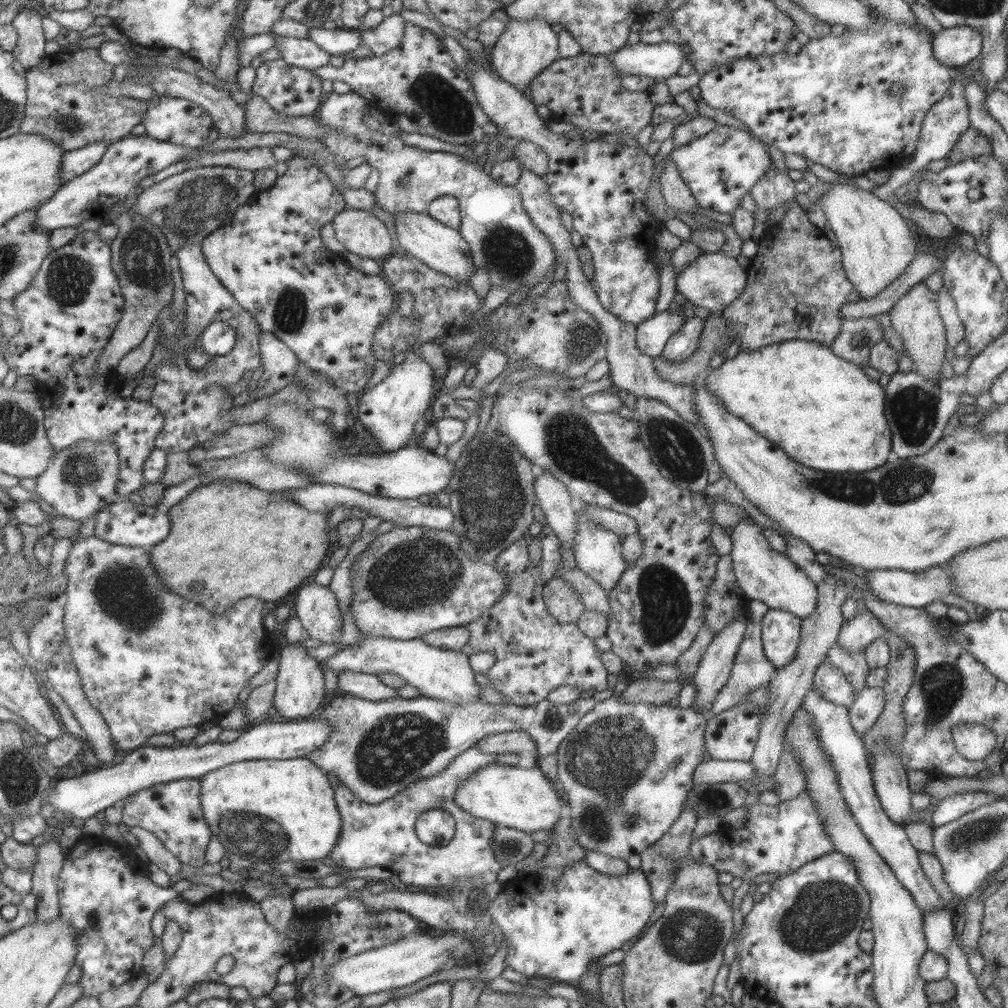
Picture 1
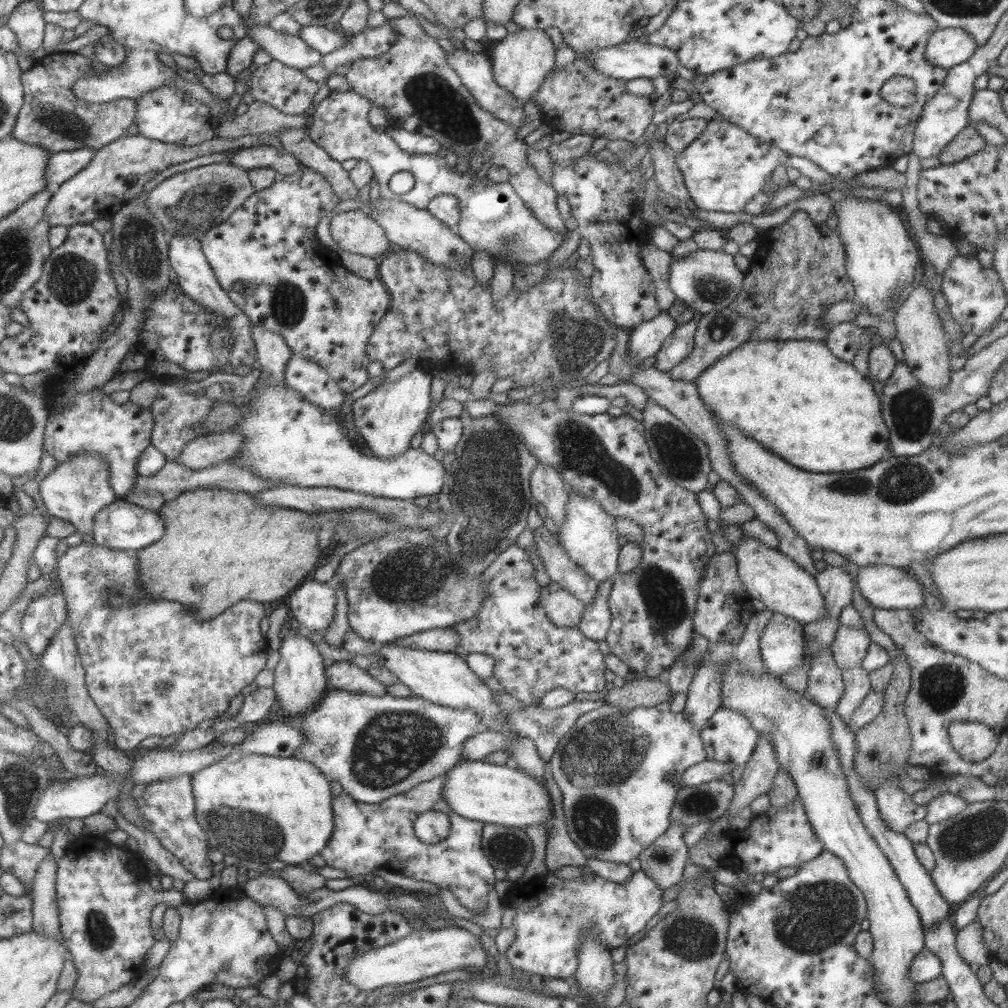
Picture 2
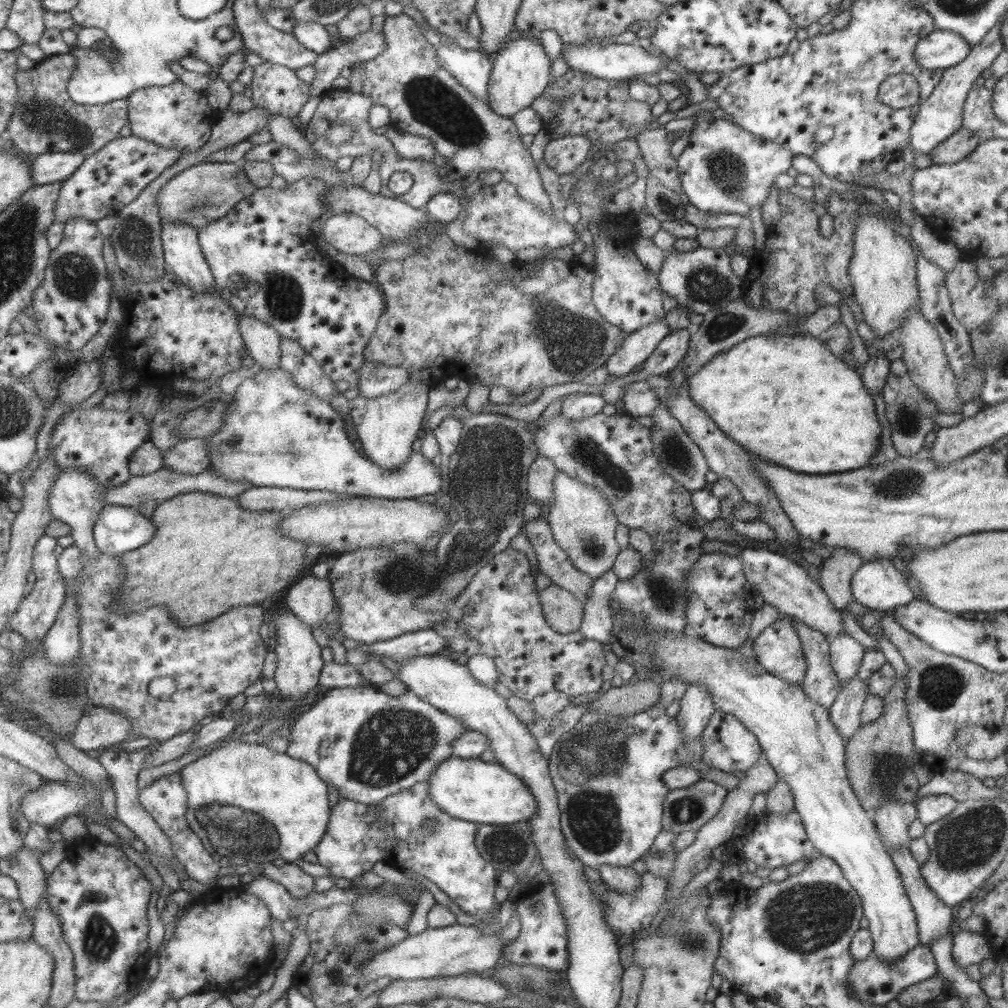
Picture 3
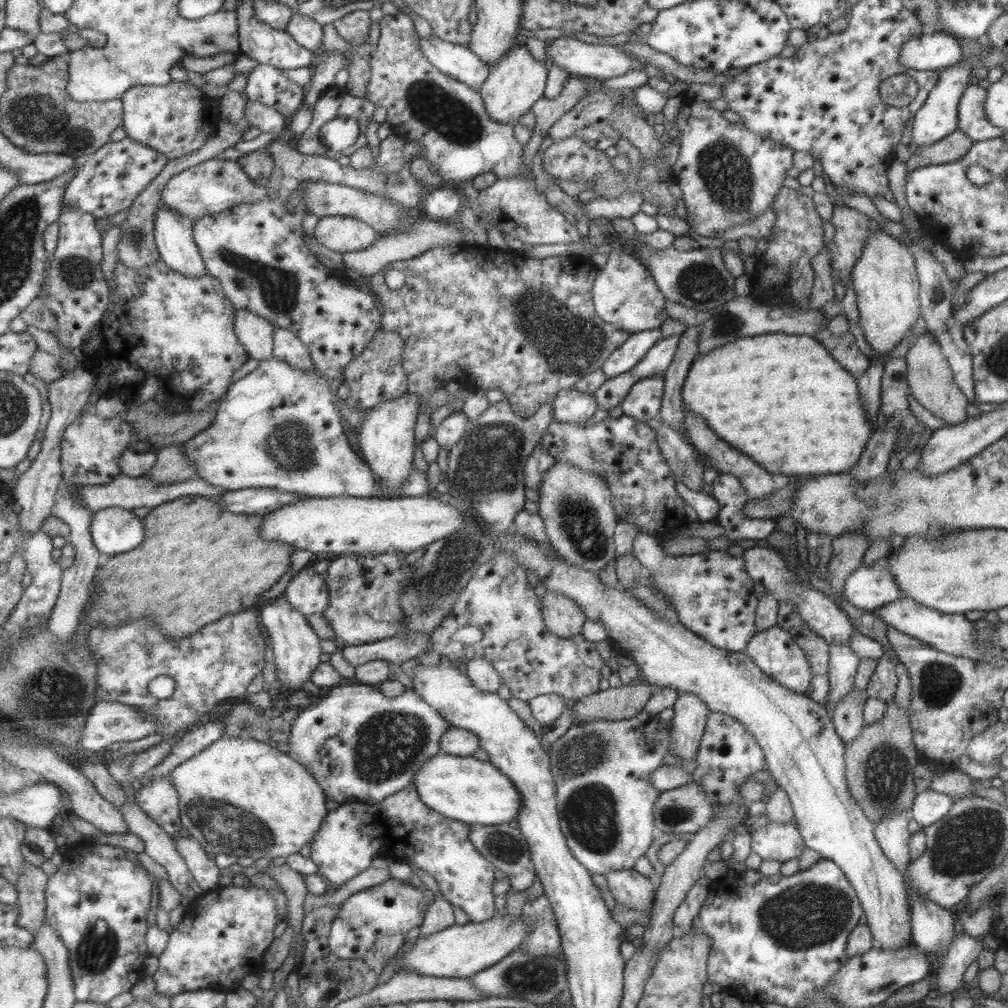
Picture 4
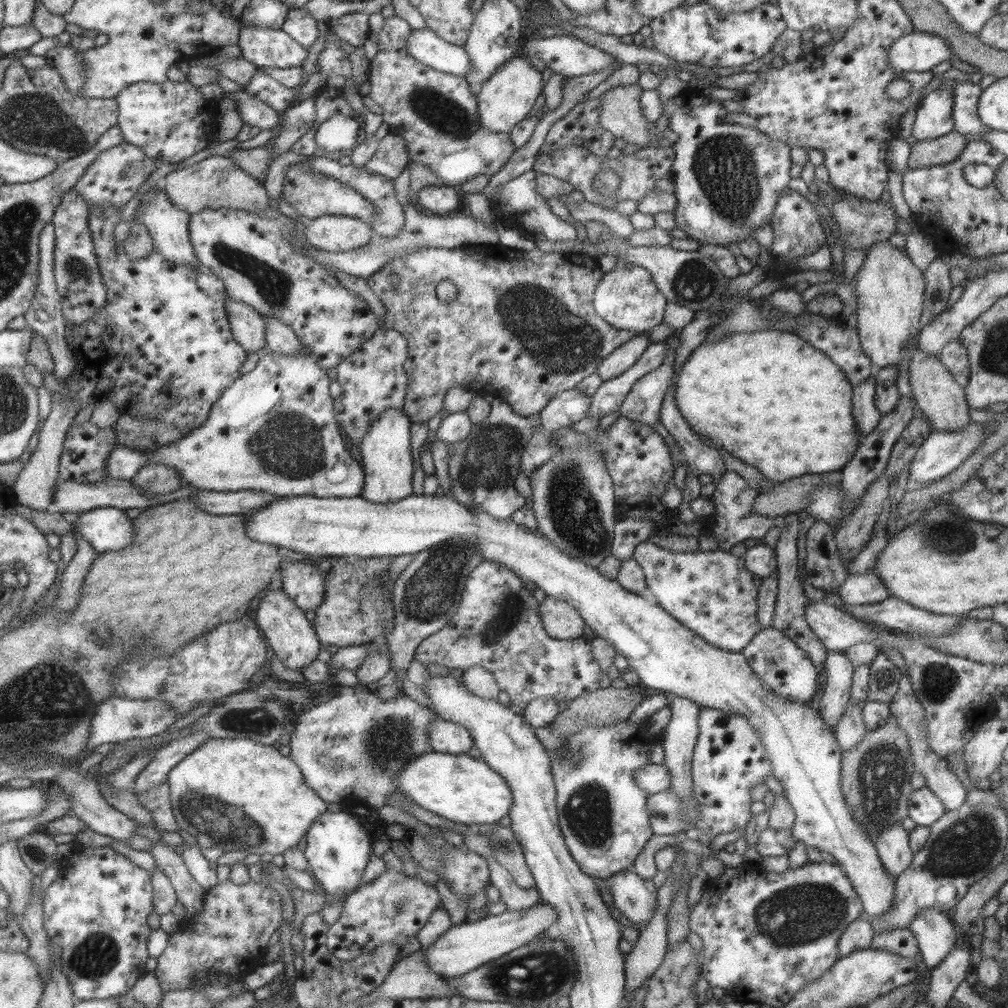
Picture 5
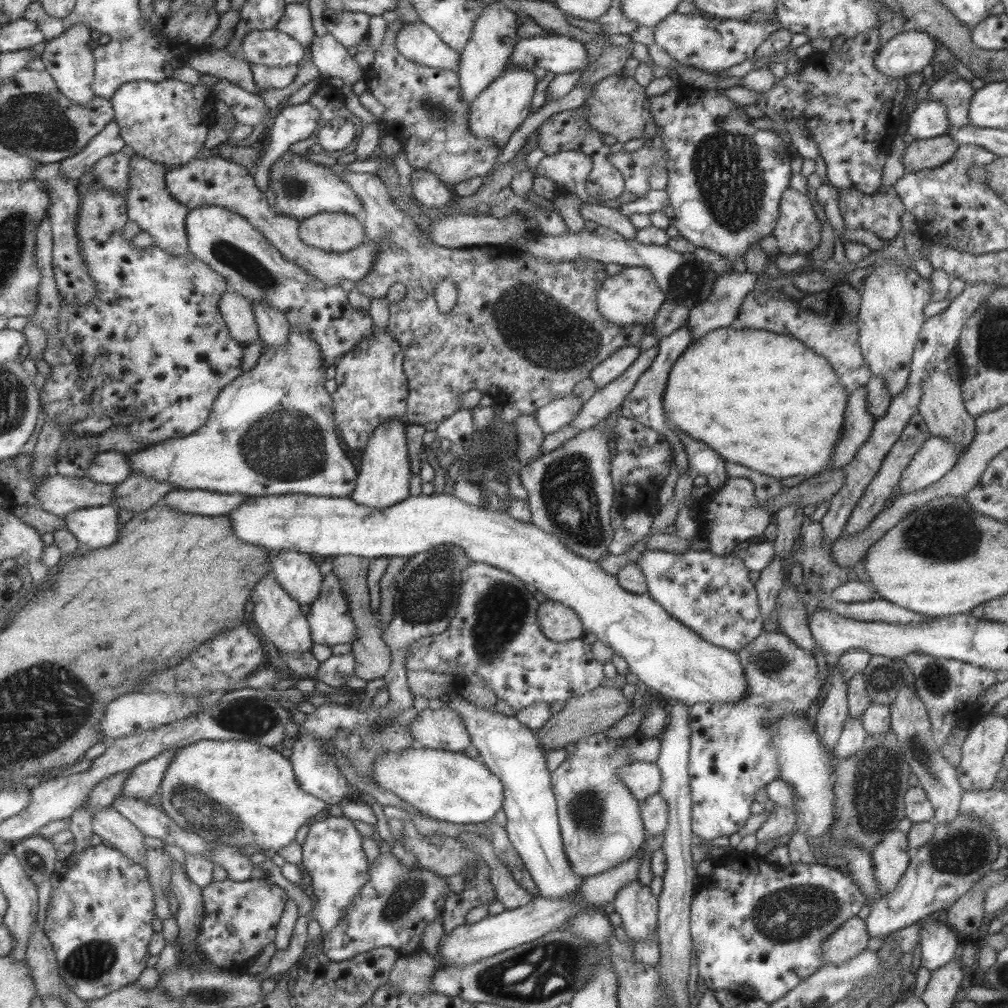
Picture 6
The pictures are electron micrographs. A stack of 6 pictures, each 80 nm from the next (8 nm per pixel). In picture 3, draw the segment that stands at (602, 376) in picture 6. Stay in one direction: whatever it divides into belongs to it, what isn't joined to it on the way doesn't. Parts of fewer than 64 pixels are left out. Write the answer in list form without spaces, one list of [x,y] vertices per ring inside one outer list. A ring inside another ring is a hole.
[[[664,318],[628,333],[615,352],[607,358],[604,367],[608,374],[620,377],[629,374],[651,354],[657,343],[668,333]]]

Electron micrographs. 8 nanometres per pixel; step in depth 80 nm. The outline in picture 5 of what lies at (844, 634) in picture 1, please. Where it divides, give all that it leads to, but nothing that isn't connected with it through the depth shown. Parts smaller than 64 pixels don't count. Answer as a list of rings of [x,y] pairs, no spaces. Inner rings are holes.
[[[827,651],[825,656],[825,670],[827,674],[824,689],[819,698],[819,715],[823,723],[835,730],[839,717],[845,713],[845,707],[850,700],[850,687],[852,684],[853,665],[844,652]]]

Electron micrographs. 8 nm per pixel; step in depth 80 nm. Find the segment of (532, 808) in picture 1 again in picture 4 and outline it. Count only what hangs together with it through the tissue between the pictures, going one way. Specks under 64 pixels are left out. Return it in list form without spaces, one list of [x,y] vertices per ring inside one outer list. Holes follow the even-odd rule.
[[[435,753],[413,776],[411,785],[417,789],[419,800],[445,818],[473,827],[507,823],[519,810],[519,791],[511,781],[489,761],[469,756]]]

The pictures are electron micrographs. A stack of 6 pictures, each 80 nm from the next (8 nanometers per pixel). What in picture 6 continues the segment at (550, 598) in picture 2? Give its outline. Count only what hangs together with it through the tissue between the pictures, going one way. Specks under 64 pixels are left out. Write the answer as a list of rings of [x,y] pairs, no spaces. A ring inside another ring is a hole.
[[[547,599],[536,610],[540,631],[553,642],[563,642],[580,638],[584,628],[579,617],[560,602]]]

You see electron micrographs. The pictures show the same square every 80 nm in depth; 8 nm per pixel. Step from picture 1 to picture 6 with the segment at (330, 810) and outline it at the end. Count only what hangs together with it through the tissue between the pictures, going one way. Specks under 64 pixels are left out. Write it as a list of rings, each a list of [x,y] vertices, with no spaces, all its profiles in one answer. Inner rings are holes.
[[[199,739],[179,747],[166,769],[157,791],[160,808],[179,826],[194,830],[206,841],[238,847],[256,844],[263,851],[276,852],[294,840],[297,828],[310,822],[327,806],[322,800],[299,789],[288,758],[255,741]]]

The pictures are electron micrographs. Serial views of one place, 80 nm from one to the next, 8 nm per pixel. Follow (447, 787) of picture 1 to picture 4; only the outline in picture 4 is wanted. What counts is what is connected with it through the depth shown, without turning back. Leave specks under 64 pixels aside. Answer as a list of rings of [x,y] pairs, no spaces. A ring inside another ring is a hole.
[[[409,785],[377,804],[347,802],[327,811],[309,841],[308,858],[315,864],[317,875],[340,889],[350,878],[363,872],[374,856],[397,860],[411,858],[417,868],[433,877],[438,894],[461,908],[470,922],[481,923],[492,918],[496,911],[495,896],[491,893],[496,868],[475,850],[467,838],[472,828],[427,808],[419,800],[417,789]]]

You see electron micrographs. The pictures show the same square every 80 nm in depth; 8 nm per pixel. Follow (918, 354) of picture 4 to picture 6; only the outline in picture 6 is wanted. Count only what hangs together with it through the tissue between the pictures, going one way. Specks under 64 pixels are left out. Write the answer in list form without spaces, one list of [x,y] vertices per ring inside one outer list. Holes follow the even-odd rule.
[[[938,367],[922,382],[922,393],[918,404],[918,413],[922,416],[930,436],[941,437],[959,445],[964,451],[973,441],[975,434],[974,418],[965,410],[958,382],[951,379],[942,367]]]

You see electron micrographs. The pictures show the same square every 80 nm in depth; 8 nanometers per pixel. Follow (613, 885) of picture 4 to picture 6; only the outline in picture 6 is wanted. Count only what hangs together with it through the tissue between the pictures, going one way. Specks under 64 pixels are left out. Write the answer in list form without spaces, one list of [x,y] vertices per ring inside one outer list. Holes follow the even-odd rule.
[[[632,880],[614,896],[612,904],[629,940],[641,942],[654,936],[658,900],[651,895],[648,886]]]

